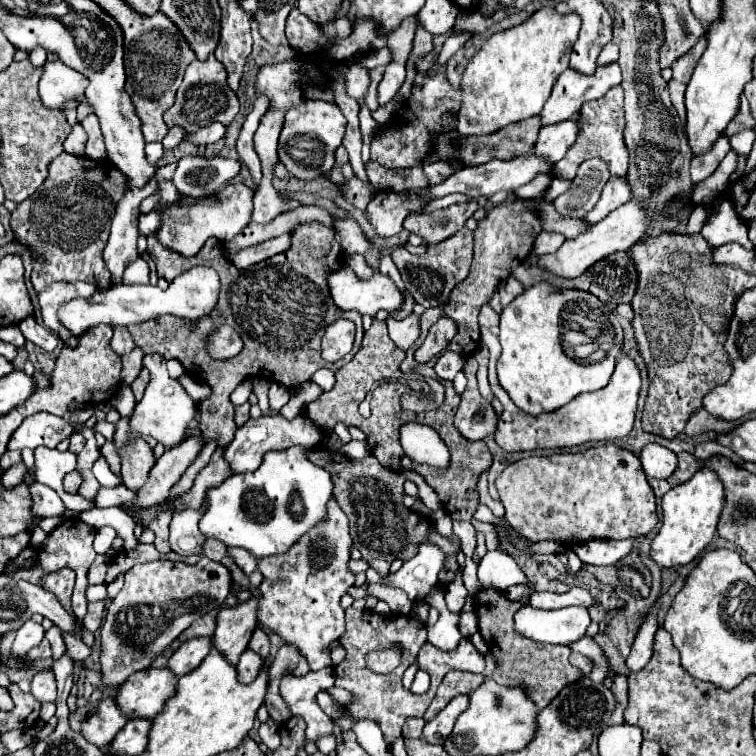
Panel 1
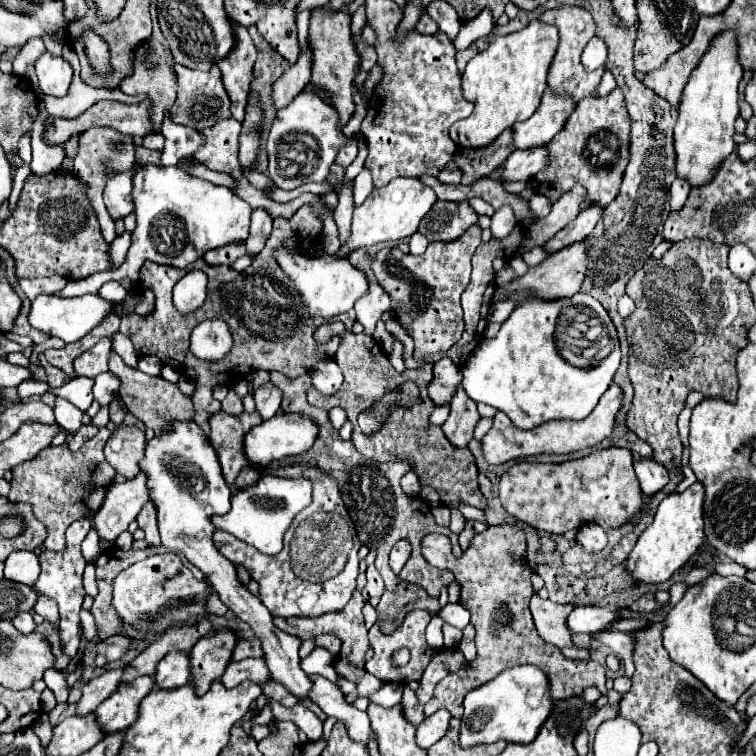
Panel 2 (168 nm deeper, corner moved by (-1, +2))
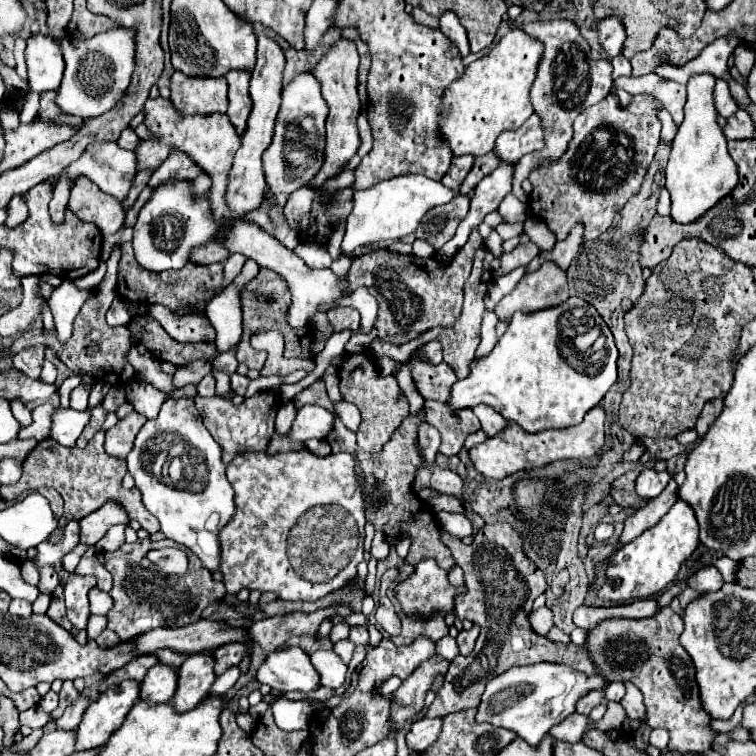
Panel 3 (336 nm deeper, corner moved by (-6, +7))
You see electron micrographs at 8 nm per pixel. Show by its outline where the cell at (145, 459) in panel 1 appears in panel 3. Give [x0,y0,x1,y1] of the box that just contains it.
[106,411,146,459]

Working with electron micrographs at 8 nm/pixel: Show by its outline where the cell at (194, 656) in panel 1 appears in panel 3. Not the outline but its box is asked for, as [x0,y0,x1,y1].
[140,665,178,703]

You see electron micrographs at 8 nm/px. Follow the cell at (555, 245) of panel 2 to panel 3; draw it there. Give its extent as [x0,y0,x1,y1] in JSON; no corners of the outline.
[526,225,582,273]

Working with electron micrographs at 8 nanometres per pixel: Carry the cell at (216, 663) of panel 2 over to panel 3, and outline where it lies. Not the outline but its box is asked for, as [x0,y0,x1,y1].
[172,653,214,713]

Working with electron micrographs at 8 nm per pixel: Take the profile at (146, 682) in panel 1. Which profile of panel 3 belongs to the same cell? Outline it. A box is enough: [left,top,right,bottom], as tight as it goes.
[74,681,138,751]

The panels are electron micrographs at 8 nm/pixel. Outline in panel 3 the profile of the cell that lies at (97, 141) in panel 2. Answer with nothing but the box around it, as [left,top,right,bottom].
[68,177,124,233]

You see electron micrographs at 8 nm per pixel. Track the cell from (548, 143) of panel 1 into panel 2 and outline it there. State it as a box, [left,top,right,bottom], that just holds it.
[503,146,549,182]

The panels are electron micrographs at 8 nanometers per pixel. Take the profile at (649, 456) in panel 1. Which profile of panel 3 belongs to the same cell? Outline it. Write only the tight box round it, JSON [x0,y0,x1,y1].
[636,469,672,499]

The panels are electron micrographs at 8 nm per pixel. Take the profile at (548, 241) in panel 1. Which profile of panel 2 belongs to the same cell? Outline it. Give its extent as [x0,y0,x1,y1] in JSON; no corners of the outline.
[523,246,549,266]

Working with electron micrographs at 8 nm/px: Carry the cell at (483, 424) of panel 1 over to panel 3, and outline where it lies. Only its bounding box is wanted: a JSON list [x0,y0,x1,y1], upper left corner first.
[422,401,480,457]

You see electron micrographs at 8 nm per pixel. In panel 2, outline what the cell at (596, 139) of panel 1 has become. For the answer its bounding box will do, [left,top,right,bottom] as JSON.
[543,88,629,206]

